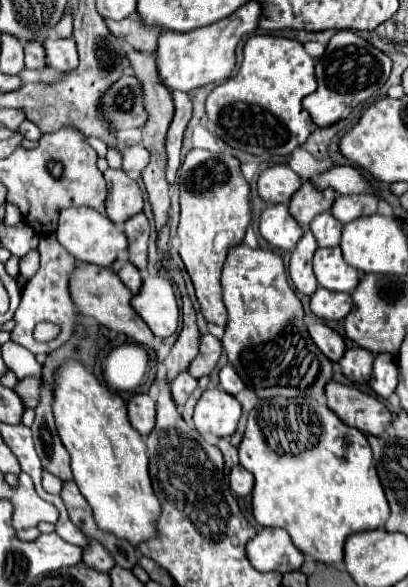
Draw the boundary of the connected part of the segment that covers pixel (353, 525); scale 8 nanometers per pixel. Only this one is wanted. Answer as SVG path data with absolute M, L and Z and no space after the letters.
M268 398L260 400L248 414L246 432L240 442L240 464L254 474L252 512L260 526L284 528L294 546L326 564L338 564L344 558L344 540L352 532L382 528L390 508L380 486L372 450L366 436L340 422L340 418L314 398Z

